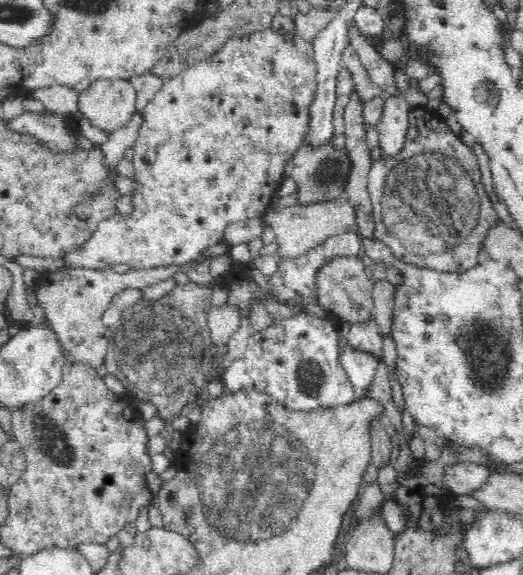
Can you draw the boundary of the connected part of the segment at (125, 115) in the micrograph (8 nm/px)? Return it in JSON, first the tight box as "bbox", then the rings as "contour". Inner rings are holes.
{"bbox":[79,78,138,133],"contour":[[[122,78],[95,81],[79,94],[79,111],[106,133],[125,127],[138,111],[136,86]]]}

